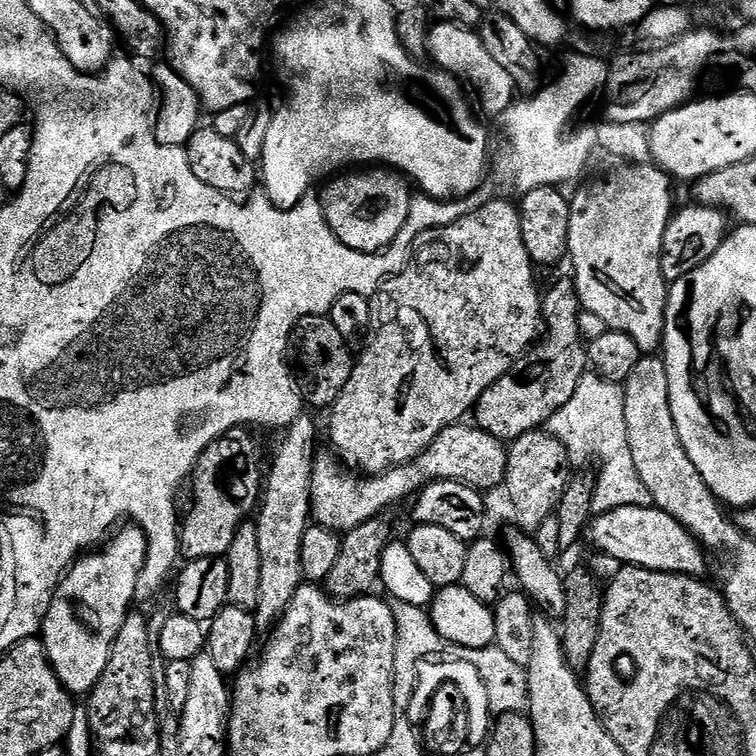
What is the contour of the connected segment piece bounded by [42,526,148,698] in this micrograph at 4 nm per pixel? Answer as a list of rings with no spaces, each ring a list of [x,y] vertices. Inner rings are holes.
[[[138,526],[121,527],[103,546],[81,555],[64,573],[64,579],[52,595],[42,629],[44,649],[48,661],[52,663],[54,674],[73,697],[80,698],[91,692],[98,678],[102,678],[102,670],[106,670],[106,662],[110,662],[110,650],[114,646],[114,638],[118,638],[118,630],[122,630],[122,622],[126,622],[129,612],[133,611],[132,599],[141,591],[140,575],[147,557],[148,539],[144,531]]]

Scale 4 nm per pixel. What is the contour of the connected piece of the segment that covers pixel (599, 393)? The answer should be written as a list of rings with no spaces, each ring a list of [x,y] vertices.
[[[591,370],[585,372],[570,402],[566,402],[566,406],[562,406],[562,410],[548,420],[546,431],[565,447],[569,465],[588,466],[591,460],[600,460],[594,494],[597,513],[609,512],[618,506],[652,504],[646,486],[642,486],[642,478],[638,478],[638,470],[634,470],[630,442],[626,442],[626,410],[621,385],[603,380]]]

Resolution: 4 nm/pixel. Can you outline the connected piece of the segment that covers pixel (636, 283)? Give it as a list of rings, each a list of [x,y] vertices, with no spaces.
[[[655,163],[618,166],[609,176],[592,180],[585,188],[571,197],[570,238],[568,256],[572,260],[572,272],[581,309],[602,318],[614,332],[630,334],[638,342],[641,353],[652,354],[663,345],[664,319],[668,305],[669,281],[662,274],[660,255],[663,253],[663,239],[666,238],[668,223],[672,221],[673,177]]]

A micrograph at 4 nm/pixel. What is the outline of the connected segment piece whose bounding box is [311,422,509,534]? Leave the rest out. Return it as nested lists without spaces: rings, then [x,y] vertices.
[[[461,422],[453,424],[450,428],[444,428],[438,438],[418,458],[414,458],[409,464],[403,464],[401,468],[389,468],[387,472],[381,472],[378,476],[361,478],[359,475],[352,475],[348,478],[343,467],[336,466],[335,459],[330,460],[324,454],[317,455],[316,464],[312,467],[312,514],[311,519],[320,524],[323,528],[329,528],[332,532],[341,534],[362,526],[362,522],[370,522],[378,515],[387,513],[387,508],[400,504],[404,499],[415,497],[420,489],[425,488],[434,480],[453,480],[459,484],[469,484],[474,489],[485,490],[484,488],[498,489],[505,483],[507,474],[508,451],[505,441],[486,434],[481,428],[469,426]]]

